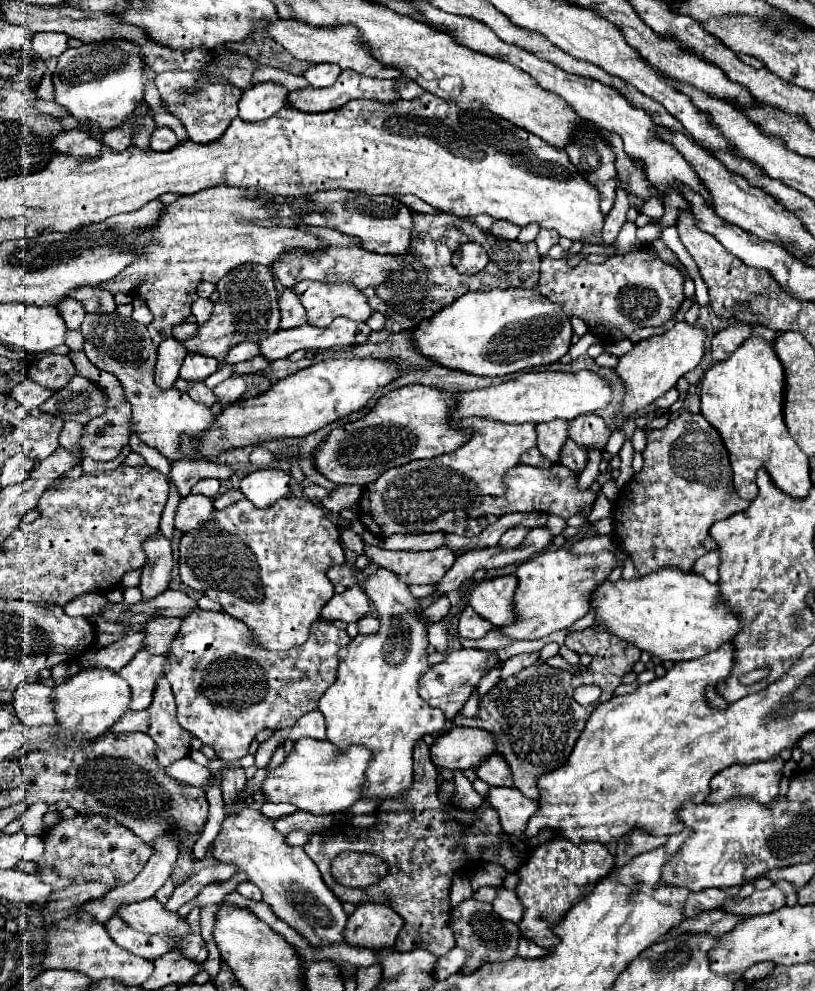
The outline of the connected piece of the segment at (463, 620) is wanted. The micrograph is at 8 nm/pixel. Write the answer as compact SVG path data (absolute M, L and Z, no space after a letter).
M470 606L464 608L464 612L460 614L460 624L458 624L458 636L460 638L478 640L478 638L484 638L490 630L492 630L490 622L480 618Z

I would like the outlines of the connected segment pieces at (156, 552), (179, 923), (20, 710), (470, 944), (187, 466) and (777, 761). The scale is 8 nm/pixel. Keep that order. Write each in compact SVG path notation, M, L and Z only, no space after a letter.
M158 534L144 542L144 552L148 558L142 568L142 580L138 588L142 590L142 600L148 602L168 590L172 572L172 550L170 542L162 534Z
M148 898L148 900L142 900L138 904L120 906L116 914L122 916L124 922L130 924L138 932L166 934L166 936L174 938L176 948L182 946L182 940L190 932L186 918L182 918L178 912L166 910L164 904L160 904L156 898Z
M40 682L34 684L22 684L18 686L14 694L14 708L20 722L26 726L40 726L40 724L54 724L54 700L52 700L52 688Z
M474 898L464 900L458 908L452 910L450 916L450 926L454 930L456 936L456 944L464 950L468 950L468 958L466 964L462 966L462 972L472 972L476 968L480 968L486 962L502 962L502 960L510 960L516 956L516 948L518 948L518 938L520 938L520 928L508 920L502 920L498 914L494 914L492 904L486 902L478 902Z
M198 458L198 460L178 460L172 462L170 478L176 484L177 491L181 497L185 497L191 492L192 486L200 478L218 478L220 482L232 478L236 472L230 464L220 464L214 460Z
M780 756L754 764L736 764L718 772L712 782L712 794L706 802L724 802L732 796L754 796L758 802L772 802L778 796L784 760Z

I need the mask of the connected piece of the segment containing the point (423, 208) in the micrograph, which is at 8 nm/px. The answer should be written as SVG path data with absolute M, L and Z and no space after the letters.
M394 195L393 197L396 198L396 200L398 200L399 202L406 204L406 206L416 212L433 215L440 213L439 210L433 208L432 206L414 195Z

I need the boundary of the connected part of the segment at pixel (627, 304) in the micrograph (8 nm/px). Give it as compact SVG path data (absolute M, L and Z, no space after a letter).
M640 248L634 250L626 256L610 256L606 262L592 264L588 260L580 260L578 266L568 266L566 258L542 258L540 266L540 282L538 282L538 292L550 298L552 302L558 302L562 310L568 316L578 316L582 318L590 332L598 336L600 340L622 340L630 338L634 330L638 328L648 328L648 326L662 326L668 320L674 318L678 312L682 300L684 300L684 276L670 264L662 262L652 248Z

